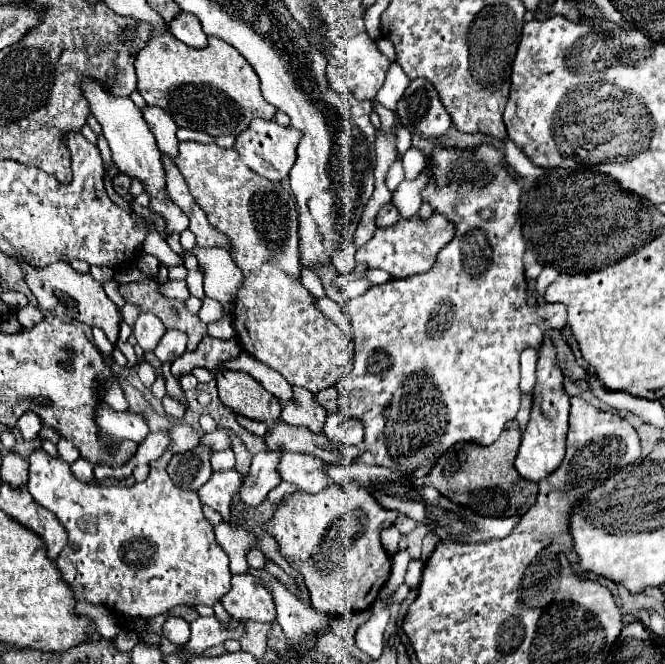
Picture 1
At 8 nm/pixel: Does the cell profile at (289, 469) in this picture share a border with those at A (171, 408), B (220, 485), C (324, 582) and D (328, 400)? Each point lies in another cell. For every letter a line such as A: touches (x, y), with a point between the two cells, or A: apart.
A: apart
B: apart
C: touches (316, 492)
D: apart

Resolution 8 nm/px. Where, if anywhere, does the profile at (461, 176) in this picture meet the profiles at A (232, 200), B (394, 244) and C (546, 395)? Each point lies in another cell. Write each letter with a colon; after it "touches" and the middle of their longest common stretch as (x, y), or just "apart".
A: touches (352, 364)
B: touches (438, 252)
C: touches (542, 340)

